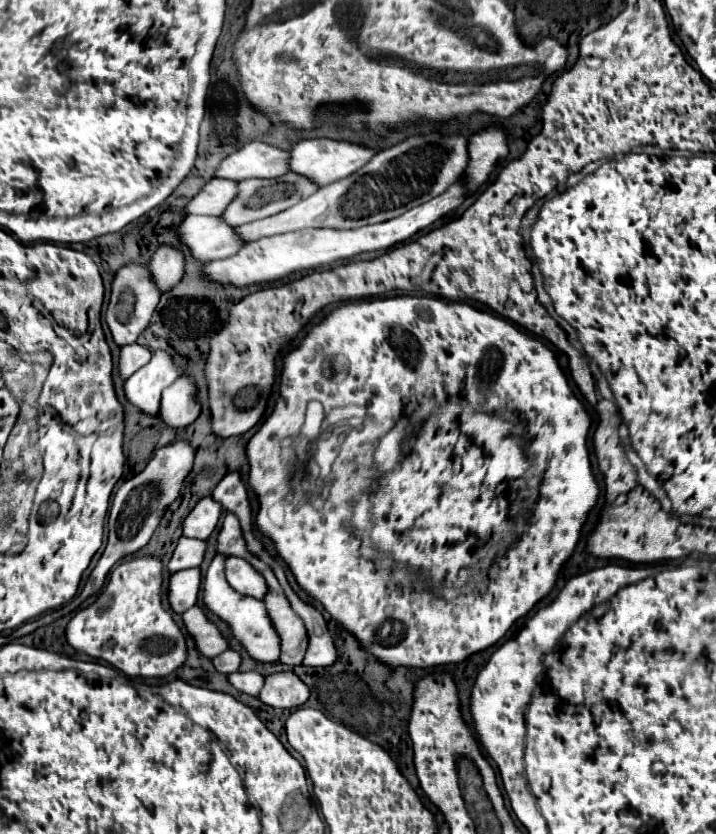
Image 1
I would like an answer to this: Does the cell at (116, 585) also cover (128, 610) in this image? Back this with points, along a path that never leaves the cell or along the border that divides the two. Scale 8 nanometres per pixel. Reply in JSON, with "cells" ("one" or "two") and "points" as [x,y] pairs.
{"cells":"one","points":[[125,598]]}

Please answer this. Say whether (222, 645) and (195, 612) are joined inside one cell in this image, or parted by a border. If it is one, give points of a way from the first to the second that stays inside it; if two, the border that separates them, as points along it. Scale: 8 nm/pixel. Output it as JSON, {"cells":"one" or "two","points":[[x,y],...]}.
{"cells":"one","points":[[207,628]]}

